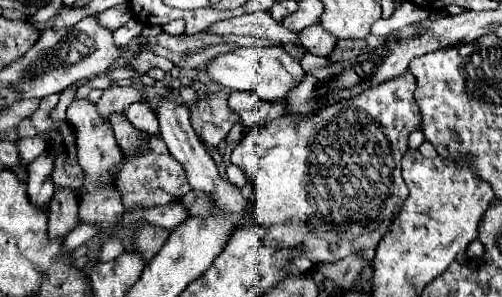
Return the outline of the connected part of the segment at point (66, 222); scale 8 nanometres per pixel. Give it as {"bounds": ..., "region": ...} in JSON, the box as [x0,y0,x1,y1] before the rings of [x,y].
{"bounds":[48,190,78,238],"region":[[[56,190],[48,204],[48,234],[50,238],[64,238],[78,224],[78,202],[72,198],[72,190]]]}

